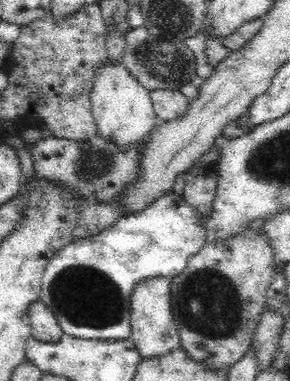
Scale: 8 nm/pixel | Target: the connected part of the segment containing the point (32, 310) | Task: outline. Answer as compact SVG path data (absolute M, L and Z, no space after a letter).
M41 300L29 306L28 317L32 337L39 342L55 343L61 338L63 332L58 320Z

